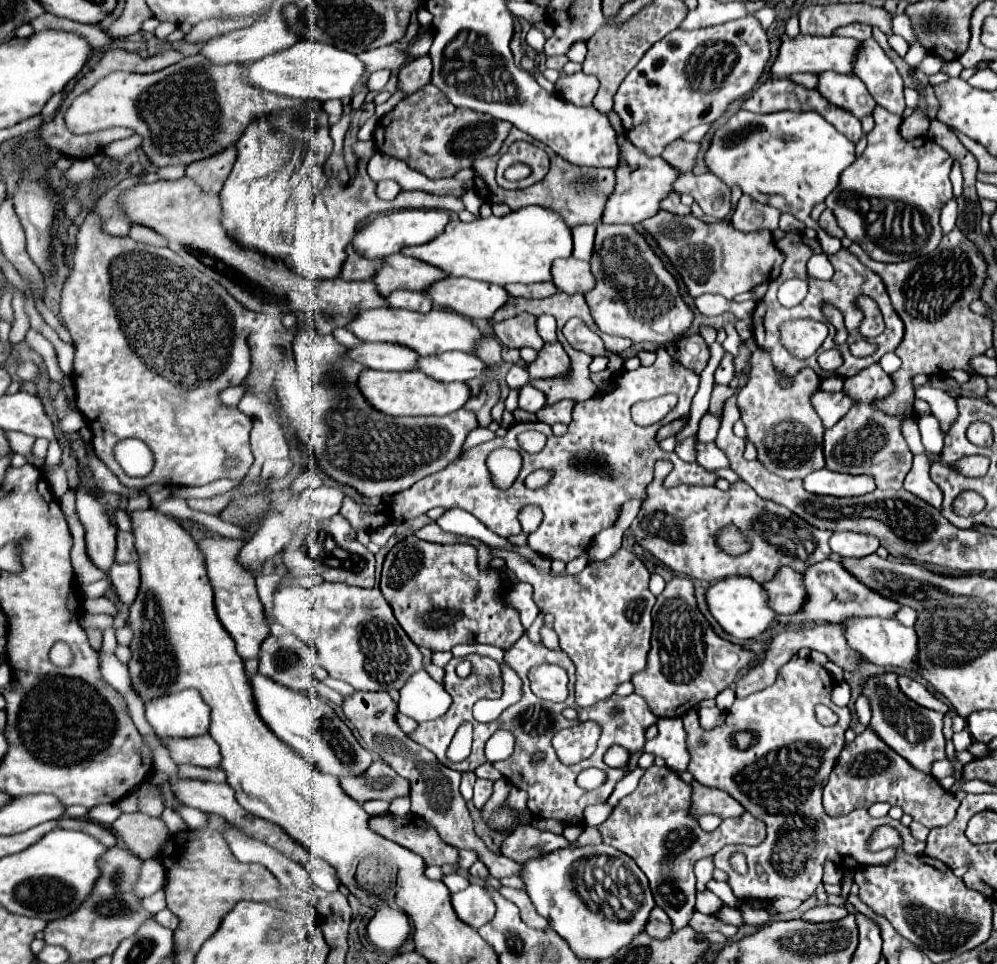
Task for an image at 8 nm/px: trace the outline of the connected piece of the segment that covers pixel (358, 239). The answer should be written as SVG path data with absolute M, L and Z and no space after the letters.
M395 210L389 214L379 214L371 224L357 230L353 246L357 246L365 258L385 258L397 254L405 246L427 244L435 240L445 230L449 220L451 216L445 210Z

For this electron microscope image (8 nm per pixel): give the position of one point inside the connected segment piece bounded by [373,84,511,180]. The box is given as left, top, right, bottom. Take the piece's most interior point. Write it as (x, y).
(425, 130)

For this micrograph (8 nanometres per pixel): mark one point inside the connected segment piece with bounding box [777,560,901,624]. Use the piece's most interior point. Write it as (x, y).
(834, 594)

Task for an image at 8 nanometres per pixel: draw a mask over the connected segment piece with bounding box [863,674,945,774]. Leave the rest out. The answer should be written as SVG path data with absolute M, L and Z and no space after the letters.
M879 674L869 678L869 682L863 686L863 694L871 698L873 718L869 728L877 730L881 734L881 740L887 742L897 754L901 754L913 768L921 772L931 772L933 762L945 758L945 736L943 736L943 714L937 714L933 710L925 710L923 706L917 706L915 702L909 702L897 690L897 676L895 674Z

